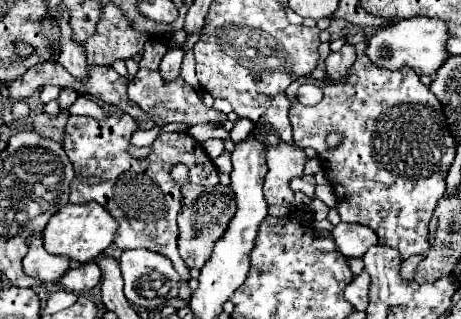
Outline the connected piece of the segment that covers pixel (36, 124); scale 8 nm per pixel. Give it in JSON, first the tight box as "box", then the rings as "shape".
{"box":[33,110,69,142],"shape":[[[61,110],[61,114],[55,120],[49,118],[49,116],[45,116],[45,114],[37,114],[35,120],[33,120],[33,128],[39,134],[43,134],[43,136],[53,138],[55,142],[61,142],[63,140],[63,128],[67,124],[67,118],[69,118],[69,112],[67,110]]]}

